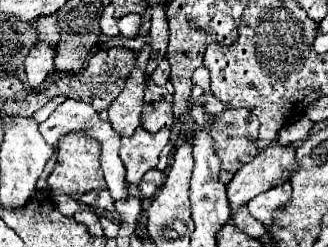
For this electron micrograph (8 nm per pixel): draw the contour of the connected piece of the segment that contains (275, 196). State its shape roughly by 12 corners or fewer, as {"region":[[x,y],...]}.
{"region":[[286,180],[246,206],[262,224],[272,224],[272,212],[290,200],[292,188]]}

